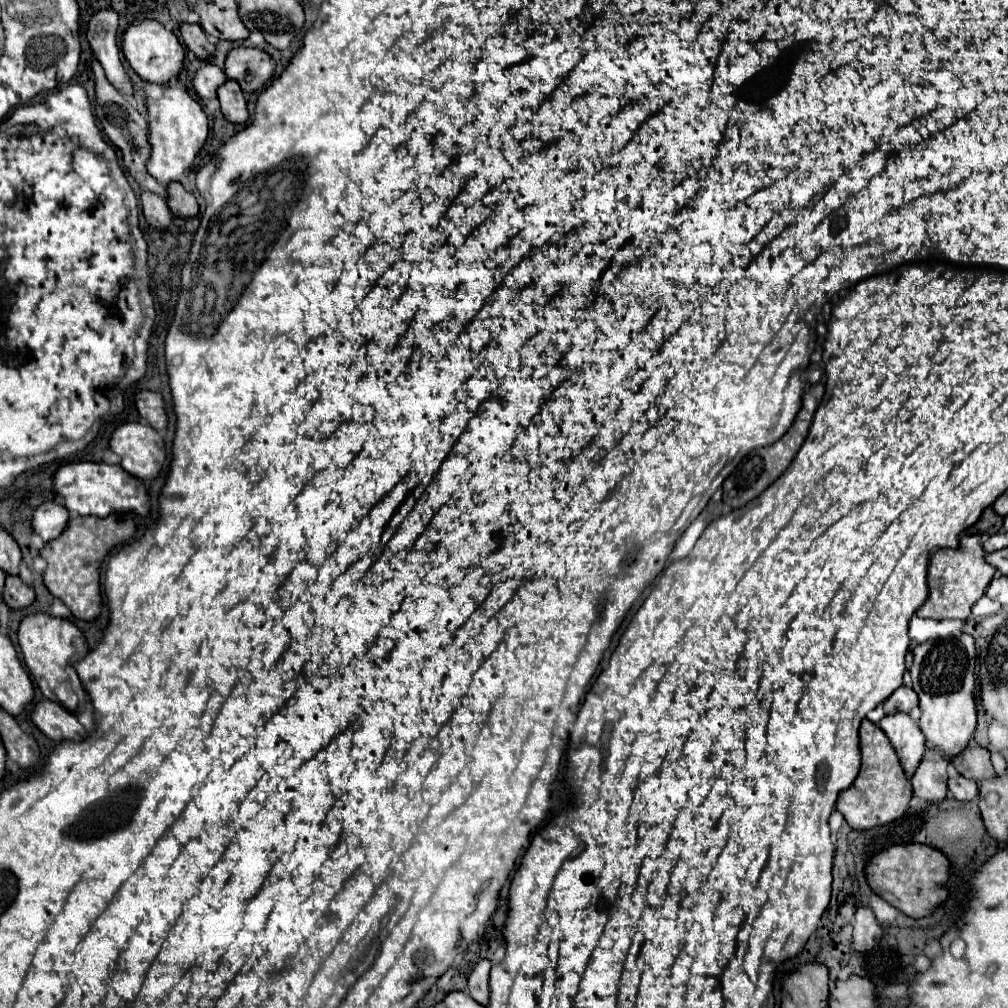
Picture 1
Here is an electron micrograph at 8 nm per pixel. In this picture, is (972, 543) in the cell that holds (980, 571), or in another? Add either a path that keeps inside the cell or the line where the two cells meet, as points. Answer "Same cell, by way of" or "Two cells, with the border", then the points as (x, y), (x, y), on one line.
Same cell, by way of (968, 559)

